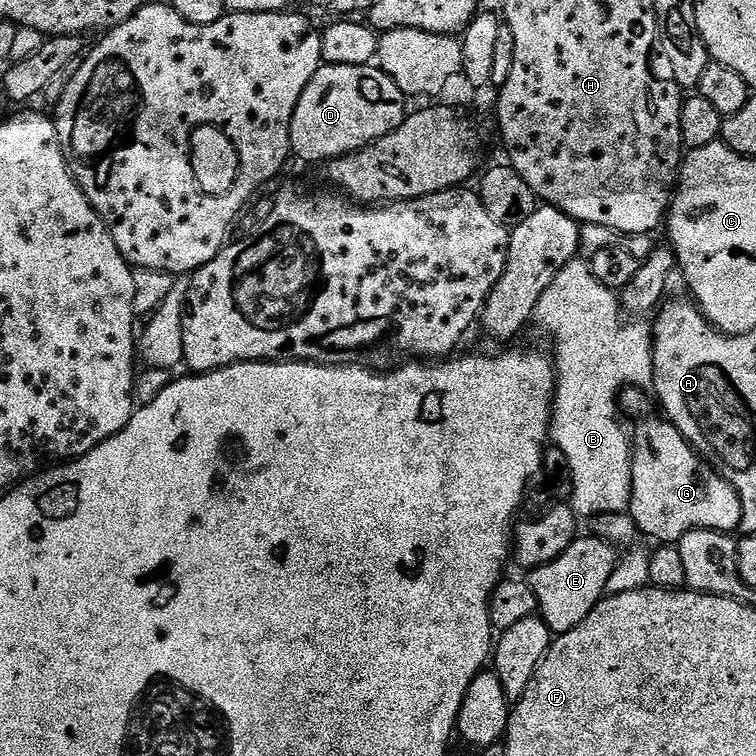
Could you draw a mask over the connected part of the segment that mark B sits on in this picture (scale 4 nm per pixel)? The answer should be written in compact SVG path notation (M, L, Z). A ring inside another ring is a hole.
M583 259L571 260L557 273L536 307L535 323L541 324L556 343L556 396L552 400L550 440L560 448L569 463L572 481L570 505L577 517L616 516L627 513L632 502L632 441L620 425L618 401L626 386L647 389L652 382L652 329L647 319L636 318L624 324L626 313L619 295L594 278Z

